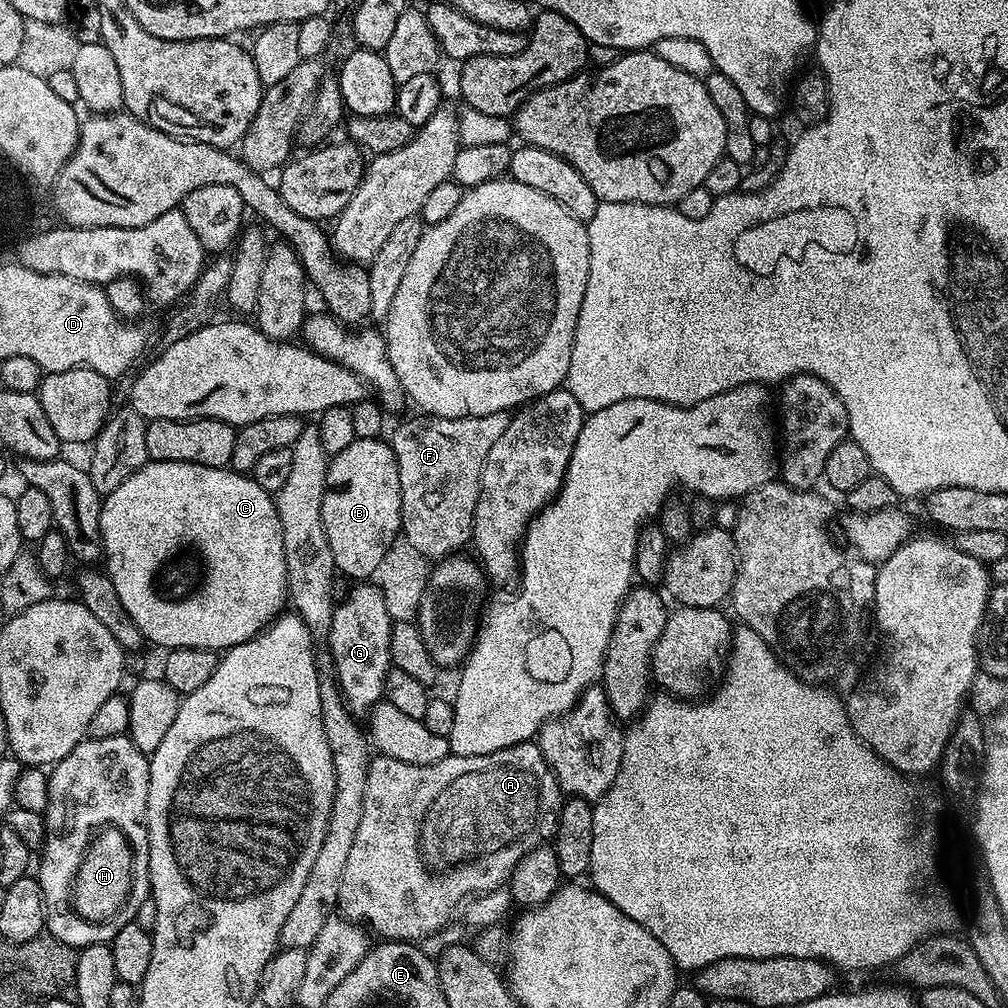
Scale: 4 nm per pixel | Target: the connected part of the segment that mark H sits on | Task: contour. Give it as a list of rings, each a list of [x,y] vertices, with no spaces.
[[[117,828],[101,829],[92,839],[72,888],[73,908],[87,921],[113,919],[132,888],[132,848]]]

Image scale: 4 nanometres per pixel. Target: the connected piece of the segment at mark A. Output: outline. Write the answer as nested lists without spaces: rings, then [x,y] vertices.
[[[529,742],[510,746],[506,750],[494,750],[494,754],[477,756],[449,755],[442,762],[430,766],[414,766],[398,762],[398,758],[373,755],[368,762],[366,774],[366,794],[362,798],[362,818],[358,821],[358,830],[354,842],[350,845],[350,854],[346,857],[346,870],[342,870],[342,886],[338,886],[338,912],[344,919],[354,924],[367,926],[388,942],[424,942],[435,932],[449,927],[452,908],[456,908],[464,899],[479,897],[481,894],[495,892],[497,888],[507,885],[512,877],[514,866],[522,862],[530,850],[541,847],[556,835],[556,823],[560,817],[562,789],[552,773],[552,767],[546,762],[539,743]]]

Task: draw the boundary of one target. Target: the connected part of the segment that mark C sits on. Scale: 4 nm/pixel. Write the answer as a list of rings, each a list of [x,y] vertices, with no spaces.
[[[153,460],[143,464],[141,468],[118,490],[107,493],[100,506],[100,533],[104,543],[103,563],[110,582],[114,582],[114,590],[118,590],[118,598],[122,598],[122,606],[126,614],[138,626],[149,645],[157,644],[160,650],[174,648],[211,648],[227,650],[254,638],[264,631],[277,616],[285,611],[288,600],[288,579],[286,578],[286,550],[282,546],[282,522],[278,518],[276,501],[273,493],[262,490],[251,475],[234,472],[231,467],[211,468],[201,464],[186,462],[162,462]]]

